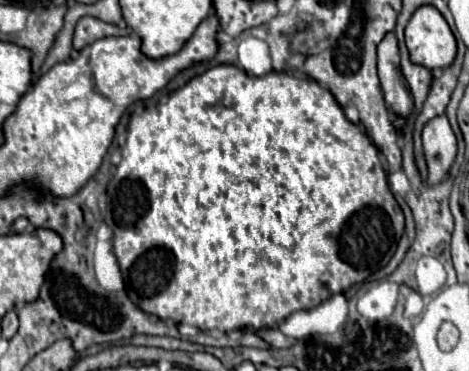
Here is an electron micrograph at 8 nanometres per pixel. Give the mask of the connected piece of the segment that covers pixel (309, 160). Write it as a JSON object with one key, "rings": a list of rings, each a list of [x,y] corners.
{"rings":[[[217,65],[175,91],[165,105],[157,105],[155,109],[145,109],[141,115],[133,115],[121,155],[123,159],[117,167],[117,173],[107,187],[103,221],[113,229],[113,247],[129,299],[141,311],[157,315],[163,321],[173,319],[175,323],[189,323],[203,331],[231,331],[245,327],[261,329],[265,325],[275,325],[275,321],[283,321],[293,311],[311,309],[331,293],[347,291],[353,283],[361,283],[373,271],[385,267],[403,235],[405,217],[389,189],[387,173],[379,159],[377,147],[359,125],[345,117],[341,105],[335,101],[329,89],[323,89],[317,81],[307,77],[295,77],[277,71],[271,71],[263,77],[249,77],[235,65]]]}

